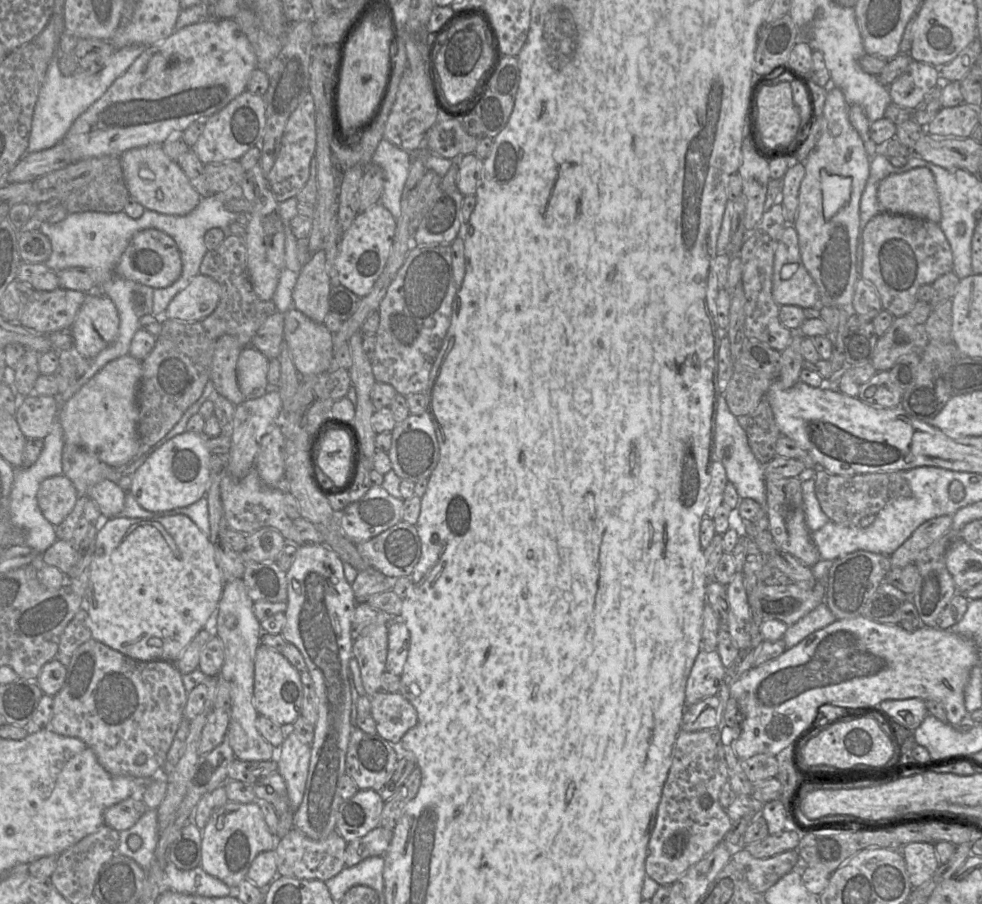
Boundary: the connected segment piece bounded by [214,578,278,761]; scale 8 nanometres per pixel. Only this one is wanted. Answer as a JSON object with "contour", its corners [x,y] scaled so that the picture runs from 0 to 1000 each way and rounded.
{"contour":[[[246,639],[230,644],[222,668],[222,681],[218,701],[227,709],[229,717],[229,730],[222,748],[225,748],[234,758],[236,773],[231,808],[233,823],[240,840],[271,842],[281,838],[283,827],[279,827],[273,822],[262,805],[264,789],[258,778],[259,731],[261,719],[266,712],[268,698],[265,687],[258,678],[258,669],[259,665],[253,659]]]}

